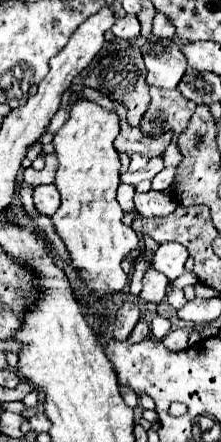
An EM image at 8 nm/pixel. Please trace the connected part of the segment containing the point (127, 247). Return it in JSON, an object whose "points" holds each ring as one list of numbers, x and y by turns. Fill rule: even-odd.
{"points":[[85,99,71,105,69,121,57,131,53,145,59,159,55,187,61,195,61,207,51,221,55,233,69,251,71,267,87,285,93,297,107,297,121,293,127,287,128,275,121,269,121,259,137,249,137,233,121,221,123,209,115,199,119,187,119,155,113,139,119,135,119,119,97,103]]}

